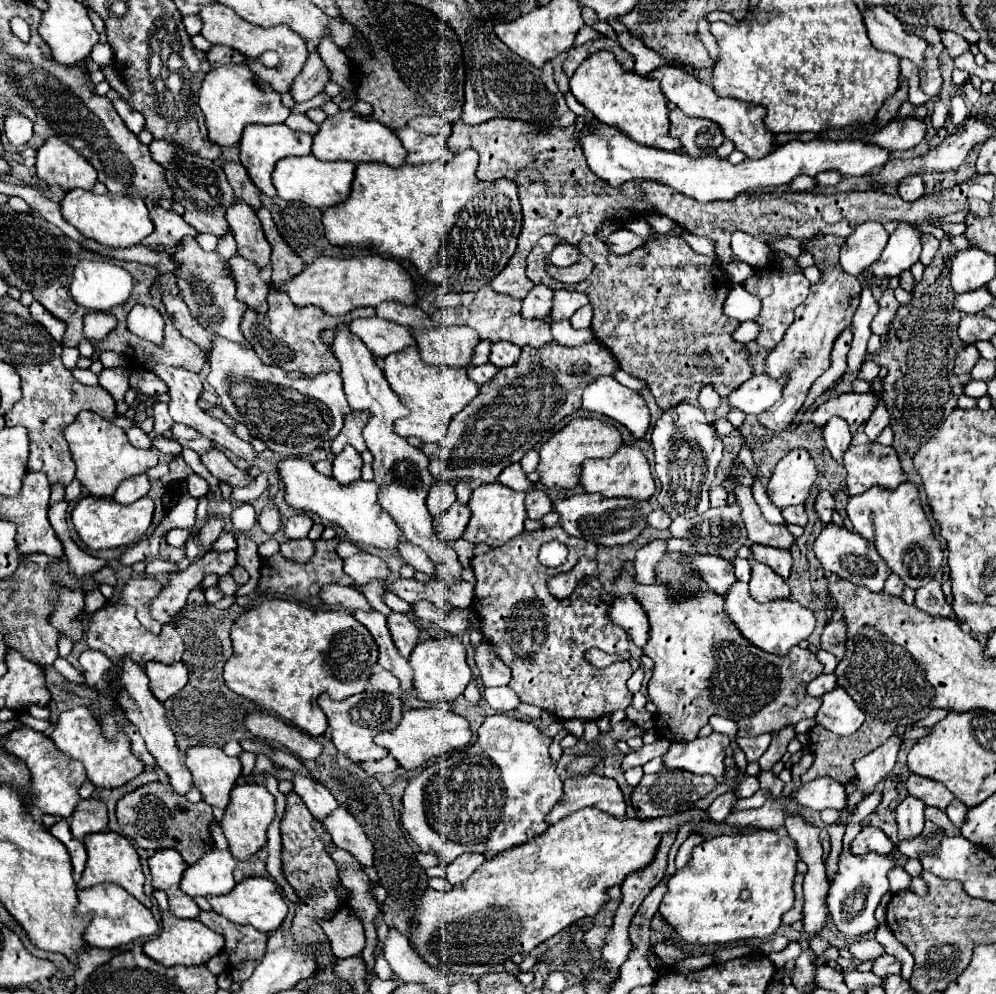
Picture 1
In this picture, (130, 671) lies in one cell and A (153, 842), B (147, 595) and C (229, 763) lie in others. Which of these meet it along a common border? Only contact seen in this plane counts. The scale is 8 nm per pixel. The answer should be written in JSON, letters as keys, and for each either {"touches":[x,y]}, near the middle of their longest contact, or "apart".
{"A":{"touches":[175,792]},"B":"apart","C":{"touches":[189,771]}}

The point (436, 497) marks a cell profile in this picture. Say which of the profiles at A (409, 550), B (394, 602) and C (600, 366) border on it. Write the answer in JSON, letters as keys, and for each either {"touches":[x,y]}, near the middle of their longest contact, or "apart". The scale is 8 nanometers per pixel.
{"A":"apart","B":"apart","C":{"touches":[444,481]}}

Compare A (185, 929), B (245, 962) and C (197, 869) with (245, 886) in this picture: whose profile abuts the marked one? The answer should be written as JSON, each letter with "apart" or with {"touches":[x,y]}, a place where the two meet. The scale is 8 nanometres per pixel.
{"A":"apart","B":{"touches":[240,923]},"C":{"touches":[222,894]}}

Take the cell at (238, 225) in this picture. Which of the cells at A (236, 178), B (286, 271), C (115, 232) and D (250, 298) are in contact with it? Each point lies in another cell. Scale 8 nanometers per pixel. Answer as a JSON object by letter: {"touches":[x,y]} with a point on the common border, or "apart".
{"A":{"touches":[247,203]},"B":{"touches":[264,235]},"C":"apart","D":{"touches":[249,259]}}

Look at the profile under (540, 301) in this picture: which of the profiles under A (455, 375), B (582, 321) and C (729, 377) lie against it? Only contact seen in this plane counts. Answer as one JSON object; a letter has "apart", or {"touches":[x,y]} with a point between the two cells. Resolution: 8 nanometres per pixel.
{"A":"apart","B":"apart","C":{"touches":[544,285]}}

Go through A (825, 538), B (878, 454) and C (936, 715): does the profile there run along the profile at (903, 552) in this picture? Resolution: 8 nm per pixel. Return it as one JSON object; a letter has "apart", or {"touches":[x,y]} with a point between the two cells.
{"A":{"touches":[875,549]},"B":{"touches":[880,486]},"C":"apart"}

